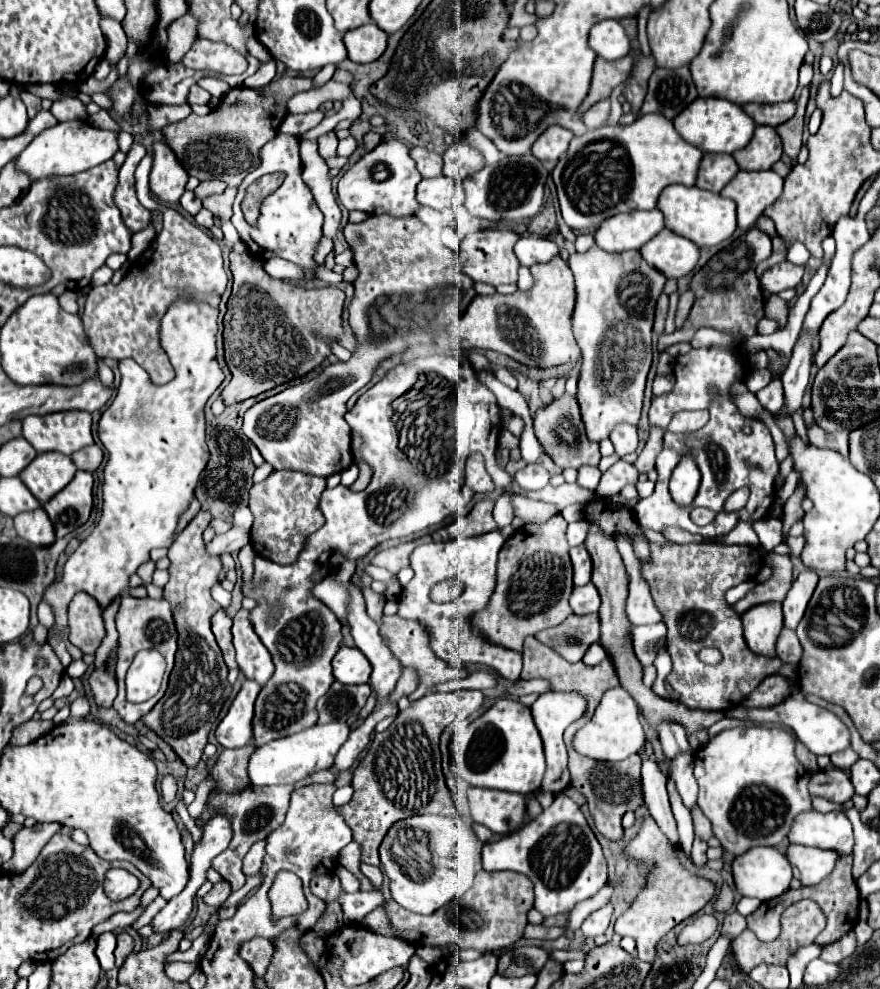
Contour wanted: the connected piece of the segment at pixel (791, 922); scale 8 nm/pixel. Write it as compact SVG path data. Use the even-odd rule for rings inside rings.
M801 900L788 907L781 916L781 933L779 938L775 938L773 942L765 944L761 942L751 930L745 930L739 934L739 938L735 938L733 942L733 952L735 952L735 960L739 962L739 966L743 968L743 972L751 972L755 966L759 964L777 964L777 966L785 966L787 958L791 954L795 954L801 946L809 946L815 942L815 936L825 928L825 916L821 914L819 906L813 900Z

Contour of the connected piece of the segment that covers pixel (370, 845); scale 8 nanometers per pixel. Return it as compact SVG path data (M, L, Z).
M479 690L427 694L411 702L409 708L401 710L385 732L373 736L369 750L351 780L355 790L353 798L349 804L339 808L345 822L353 830L353 840L361 846L361 862L379 866L377 848L397 820L415 814L455 814L455 806L441 772L439 736L445 726L457 718L471 716L481 704L483 692Z

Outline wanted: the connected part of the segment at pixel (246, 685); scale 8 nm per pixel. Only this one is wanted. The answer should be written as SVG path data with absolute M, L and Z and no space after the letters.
M251 680L243 682L227 716L219 722L215 730L215 738L223 748L241 748L253 740L251 720L253 720L253 704L259 690L261 686L257 682Z

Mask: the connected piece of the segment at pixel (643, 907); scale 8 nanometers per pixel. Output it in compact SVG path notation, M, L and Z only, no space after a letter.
M645 818L641 832L629 842L627 854L641 864L653 866L655 870L649 874L649 884L633 902L633 906L617 918L615 932L621 936L631 936L637 942L637 956L645 962L653 962L657 942L671 928L697 914L715 896L715 888L709 880L693 876L679 864L675 856L675 846L665 838L665 834L659 830L653 818Z

